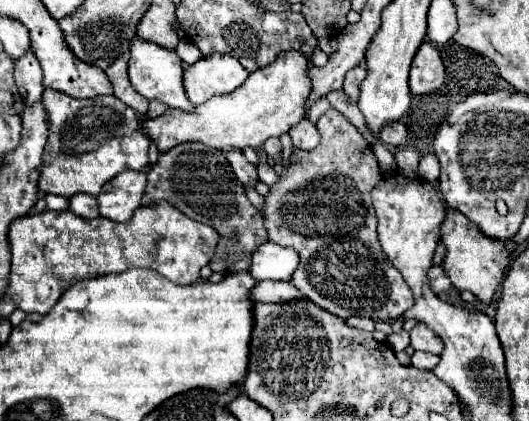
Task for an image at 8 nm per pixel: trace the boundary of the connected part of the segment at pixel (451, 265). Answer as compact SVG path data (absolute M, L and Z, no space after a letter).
M447 208L445 220L441 224L441 242L447 250L443 256L443 270L451 278L453 286L457 290L473 292L483 302L491 302L497 286L503 282L503 272L509 264L513 244L487 238L473 222L469 222L461 212L453 208Z

